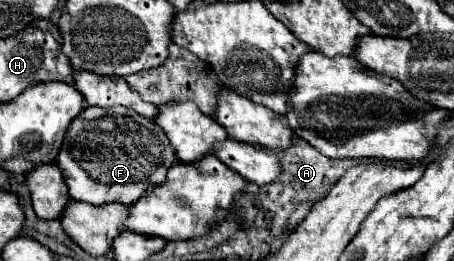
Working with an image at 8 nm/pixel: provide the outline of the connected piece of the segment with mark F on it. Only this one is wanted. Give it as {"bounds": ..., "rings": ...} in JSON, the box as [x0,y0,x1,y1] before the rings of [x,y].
{"bounds":[56,107,178,205],"rings":[[[86,107],[68,129],[68,135],[64,139],[64,147],[60,155],[56,157],[58,167],[62,167],[66,185],[70,191],[70,197],[76,201],[84,201],[90,205],[108,205],[108,203],[124,203],[134,205],[144,191],[150,187],[160,187],[166,181],[166,173],[172,165],[178,163],[176,153],[172,151],[172,145],[166,137],[166,133],[150,119],[138,115],[132,109],[126,107]]]}

